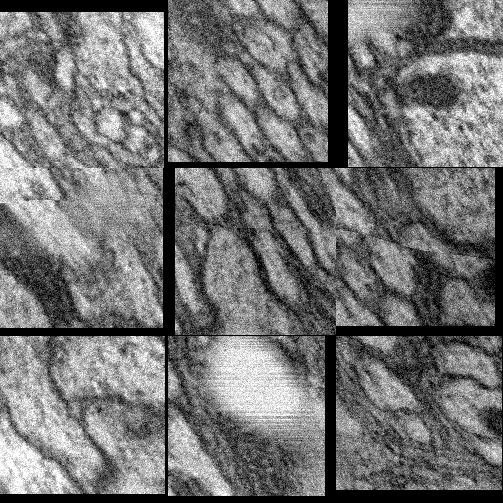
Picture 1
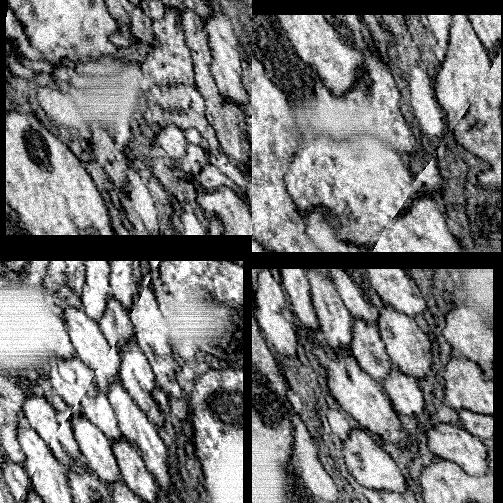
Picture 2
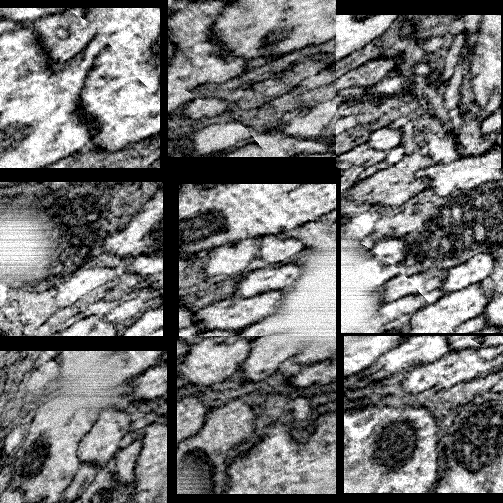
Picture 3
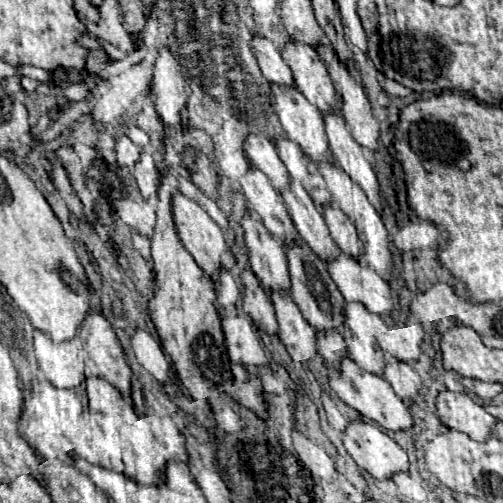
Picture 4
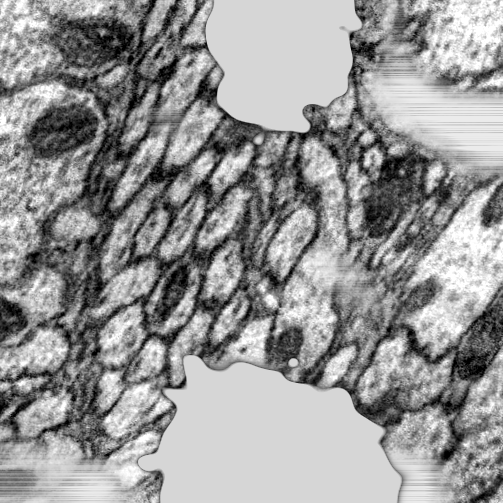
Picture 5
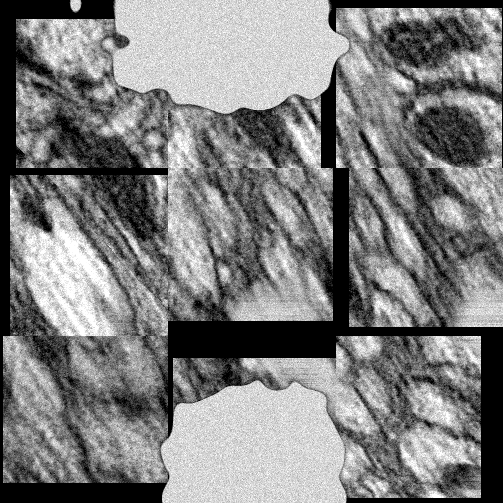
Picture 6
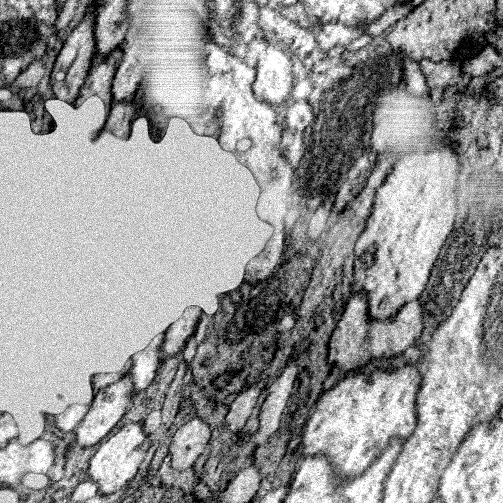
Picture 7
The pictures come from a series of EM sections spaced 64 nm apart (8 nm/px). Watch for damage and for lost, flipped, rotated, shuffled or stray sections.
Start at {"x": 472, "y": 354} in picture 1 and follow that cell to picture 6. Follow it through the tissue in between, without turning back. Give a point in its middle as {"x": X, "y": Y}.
{"x": 428, "y": 402}

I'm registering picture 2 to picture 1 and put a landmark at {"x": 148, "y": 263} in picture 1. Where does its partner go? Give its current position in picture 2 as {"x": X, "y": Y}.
{"x": 396, "y": 72}

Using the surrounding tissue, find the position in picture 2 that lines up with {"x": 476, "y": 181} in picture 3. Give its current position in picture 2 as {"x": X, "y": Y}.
{"x": 234, "y": 62}

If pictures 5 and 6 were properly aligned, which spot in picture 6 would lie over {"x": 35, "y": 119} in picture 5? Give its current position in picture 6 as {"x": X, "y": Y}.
{"x": 472, "y": 125}

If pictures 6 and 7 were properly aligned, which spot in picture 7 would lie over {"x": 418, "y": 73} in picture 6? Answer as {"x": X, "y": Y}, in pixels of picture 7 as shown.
{"x": 14, "y": 68}

